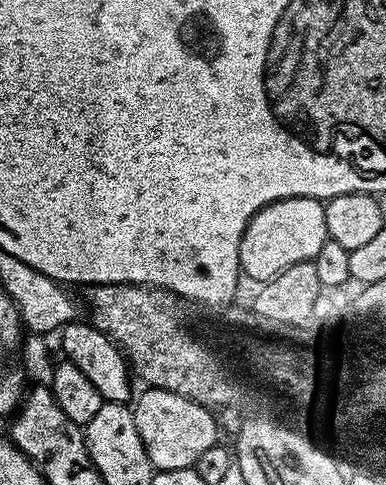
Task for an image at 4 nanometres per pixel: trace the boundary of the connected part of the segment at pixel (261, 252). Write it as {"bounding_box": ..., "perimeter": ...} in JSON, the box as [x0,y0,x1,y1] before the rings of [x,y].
{"bounding_box":[240,198,329,282],"perimeter":[[[310,198],[275,200],[254,214],[240,243],[240,270],[255,282],[273,280],[282,270],[303,260],[315,261],[318,250],[329,239],[324,204]]]}

